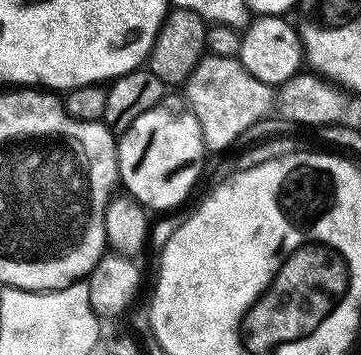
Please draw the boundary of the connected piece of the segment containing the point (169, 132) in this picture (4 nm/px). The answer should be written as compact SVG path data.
M160 104L149 112L141 112L137 120L128 130L122 131L118 139L119 148L119 182L122 189L135 198L143 206L155 212L171 212L174 206L179 206L191 194L191 189L199 182L203 174L203 133L201 124L197 124L197 116L190 109L178 110L175 106Z

